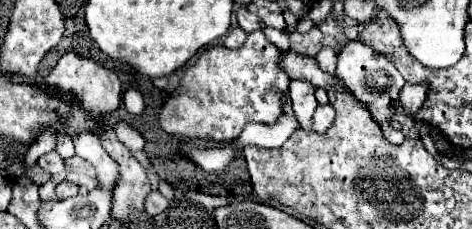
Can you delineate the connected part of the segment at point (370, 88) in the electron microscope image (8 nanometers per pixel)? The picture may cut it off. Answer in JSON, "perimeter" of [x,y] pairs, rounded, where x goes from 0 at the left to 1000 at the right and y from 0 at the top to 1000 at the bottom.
{"perimeter":[[[739,179],[727,205],[727,223],[718,231],[714,336],[722,336],[731,354],[731,371],[756,415],[756,432],[782,450],[790,520],[807,537],[811,590],[816,590],[816,607],[824,624],[845,633],[850,616],[858,616],[850,572],[833,572],[820,546],[833,520],[833,493],[824,493],[824,450],[828,450],[828,432],[837,441],[845,424],[845,397],[858,371],[858,345],[854,345],[854,328],[841,310],[841,293],[816,240],[799,240],[799,223],[790,223],[782,197],[765,188],[765,179]]]}

